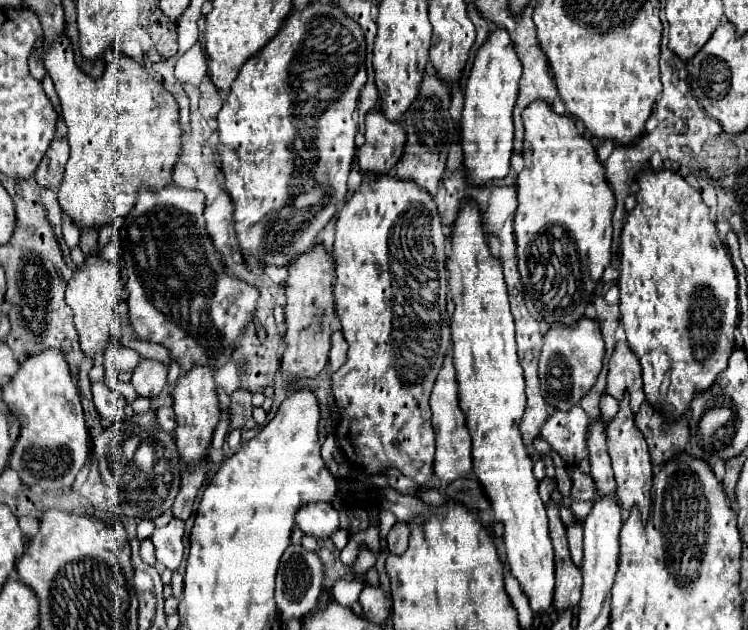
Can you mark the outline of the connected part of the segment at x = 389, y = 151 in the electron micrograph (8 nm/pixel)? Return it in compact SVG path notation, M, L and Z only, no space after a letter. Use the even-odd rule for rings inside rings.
M370 109L366 113L366 141L358 149L358 161L362 173L390 173L402 155L406 133L400 121L388 121L382 109Z

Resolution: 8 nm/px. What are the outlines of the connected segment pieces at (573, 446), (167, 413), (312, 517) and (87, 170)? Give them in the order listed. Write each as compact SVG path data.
M580 405L568 411L554 411L544 423L540 437L566 461L568 467L576 467L584 457L588 457L586 447L586 427L588 415Z
M160 407L158 411L156 411L156 423L164 429L164 431L174 431L174 425L176 425L176 421L174 421L174 409L172 407Z
M306 503L296 515L296 525L316 539L330 539L338 529L338 511L332 503Z
M66 35L60 37L60 41L56 41L52 49L48 49L48 53L44 55L44 65L54 79L56 93L62 105L62 117L68 125L70 159L66 163L58 201L62 211L80 231L88 227L98 229L108 225L112 219L128 217L140 189L164 189L168 185L174 185L172 171L182 151L182 127L178 121L178 103L164 89L164 85L156 83L154 77L138 61L118 54L106 64L104 75L100 79L90 79L76 67L74 53Z

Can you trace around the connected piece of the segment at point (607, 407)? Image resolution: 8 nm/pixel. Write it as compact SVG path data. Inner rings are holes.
M608 393L600 395L600 415L604 419L604 423L608 423L618 411L618 401L614 397L608 397Z

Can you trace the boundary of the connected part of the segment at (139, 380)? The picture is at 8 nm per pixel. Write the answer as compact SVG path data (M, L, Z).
M144 357L132 375L132 385L140 397L154 399L166 387L166 375L168 375L166 365L162 365L156 359Z

